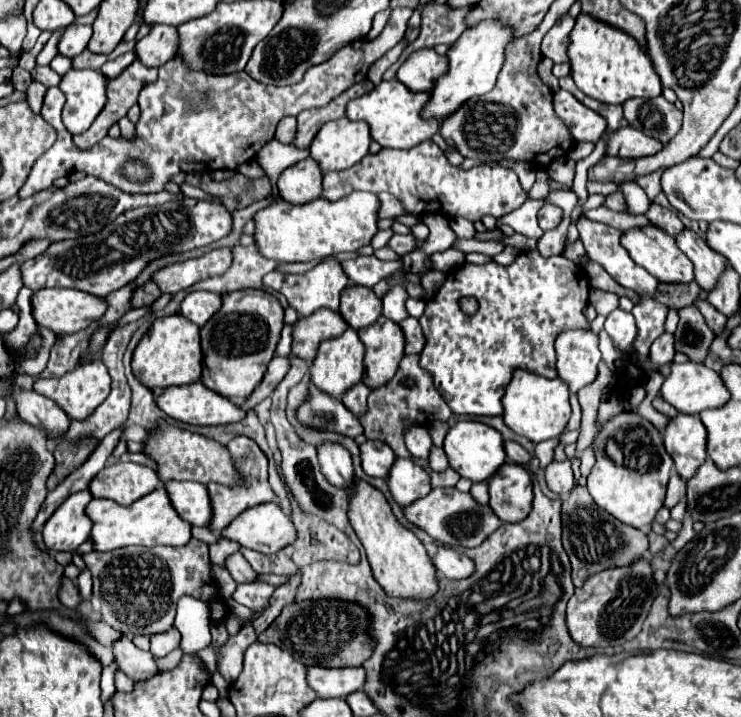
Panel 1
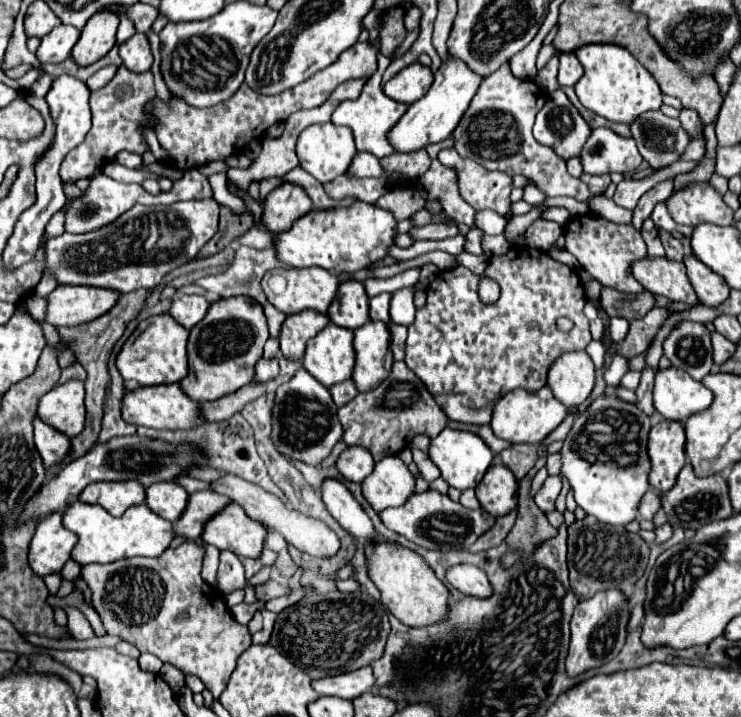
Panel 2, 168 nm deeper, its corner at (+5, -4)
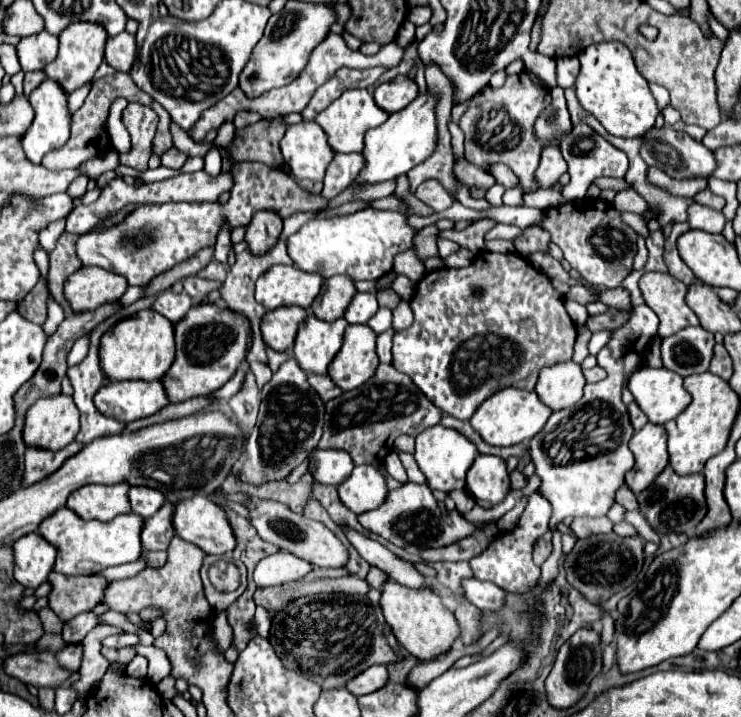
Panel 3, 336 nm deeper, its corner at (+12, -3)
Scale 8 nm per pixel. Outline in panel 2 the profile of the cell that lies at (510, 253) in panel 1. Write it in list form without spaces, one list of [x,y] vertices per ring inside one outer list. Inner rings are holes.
[[[461,253],[455,257],[455,261],[457,261],[457,265],[463,265],[477,275],[483,275],[483,271],[487,267],[487,257],[475,257],[471,253]]]

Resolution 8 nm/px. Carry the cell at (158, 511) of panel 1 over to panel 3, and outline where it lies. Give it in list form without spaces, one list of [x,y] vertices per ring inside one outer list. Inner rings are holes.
[[[60,508],[54,516],[48,516],[40,524],[38,534],[42,534],[48,542],[52,542],[58,548],[54,570],[66,576],[80,576],[80,574],[94,574],[108,566],[138,560],[142,554],[140,528],[144,528],[144,518],[136,516],[134,512],[120,514],[110,522],[100,522],[100,520],[82,520],[70,508]]]

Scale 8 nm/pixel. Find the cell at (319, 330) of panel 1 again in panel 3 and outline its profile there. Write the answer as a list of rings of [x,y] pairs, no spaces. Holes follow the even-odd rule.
[[[284,306],[284,308],[270,310],[262,320],[262,338],[266,346],[278,352],[288,350],[296,340],[298,326],[306,318],[308,318],[308,312],[296,306]]]

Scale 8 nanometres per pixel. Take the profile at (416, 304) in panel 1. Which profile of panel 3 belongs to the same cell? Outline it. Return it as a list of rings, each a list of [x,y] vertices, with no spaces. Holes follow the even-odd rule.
[[[378,308],[378,312],[368,320],[368,326],[370,326],[376,334],[388,330],[388,328],[392,326],[392,310],[388,310],[388,308]]]

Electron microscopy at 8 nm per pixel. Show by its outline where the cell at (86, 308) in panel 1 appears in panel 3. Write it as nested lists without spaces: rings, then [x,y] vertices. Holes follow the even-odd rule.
[[[80,268],[64,284],[64,298],[72,312],[96,310],[104,304],[116,302],[128,288],[124,276],[102,268]]]

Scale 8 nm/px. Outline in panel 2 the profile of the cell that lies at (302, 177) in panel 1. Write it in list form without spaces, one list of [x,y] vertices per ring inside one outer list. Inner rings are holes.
[[[285,183],[273,189],[263,203],[263,217],[261,223],[269,233],[283,233],[291,229],[291,225],[307,215],[313,209],[311,199],[307,197],[305,189],[295,183]]]

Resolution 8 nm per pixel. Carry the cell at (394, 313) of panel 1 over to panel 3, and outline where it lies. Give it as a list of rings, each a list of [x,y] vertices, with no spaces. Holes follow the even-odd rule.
[[[358,292],[352,298],[352,302],[350,302],[344,318],[350,324],[366,324],[376,314],[376,310],[378,310],[376,294],[374,292]]]

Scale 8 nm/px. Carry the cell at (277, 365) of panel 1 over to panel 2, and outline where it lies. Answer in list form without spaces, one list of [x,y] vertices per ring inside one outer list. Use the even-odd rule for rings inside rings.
[[[249,383],[243,389],[237,389],[235,393],[229,393],[221,399],[215,401],[205,401],[199,407],[199,415],[205,421],[225,421],[229,417],[233,417],[235,413],[239,413],[243,409],[243,405],[247,405],[249,401],[253,401],[255,397],[265,393],[265,385],[257,385],[257,383]]]

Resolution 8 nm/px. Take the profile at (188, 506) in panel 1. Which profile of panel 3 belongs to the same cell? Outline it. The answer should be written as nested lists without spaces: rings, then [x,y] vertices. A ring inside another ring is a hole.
[[[130,488],[128,496],[130,496],[132,512],[140,514],[144,518],[154,516],[154,512],[158,512],[166,502],[164,494],[156,492],[154,488]]]

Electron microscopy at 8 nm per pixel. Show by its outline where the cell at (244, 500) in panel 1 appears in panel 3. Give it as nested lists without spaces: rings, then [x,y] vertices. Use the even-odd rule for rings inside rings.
[[[166,502],[152,518],[148,518],[144,522],[142,528],[142,546],[144,550],[166,550],[172,536],[176,532],[172,532],[172,508],[176,504],[174,502]]]

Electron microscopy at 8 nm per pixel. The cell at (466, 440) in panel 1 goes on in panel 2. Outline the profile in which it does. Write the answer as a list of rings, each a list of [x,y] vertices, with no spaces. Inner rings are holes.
[[[445,427],[435,439],[431,439],[431,447],[427,453],[429,453],[431,461],[439,467],[441,477],[459,491],[477,487],[477,483],[483,479],[485,471],[493,463],[493,453],[481,437],[477,437],[475,433],[469,433],[469,431],[457,431],[457,429],[449,429],[449,427]]]

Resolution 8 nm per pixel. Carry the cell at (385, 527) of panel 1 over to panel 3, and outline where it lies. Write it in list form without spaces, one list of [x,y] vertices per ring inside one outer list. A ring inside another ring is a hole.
[[[386,580],[382,584],[382,596],[380,596],[380,606],[384,612],[386,622],[390,624],[396,640],[414,656],[422,660],[430,660],[436,656],[446,654],[452,644],[456,642],[460,628],[456,624],[454,614],[442,604],[440,596],[434,594],[432,588],[422,588],[414,590],[404,584],[396,584],[396,580]]]

